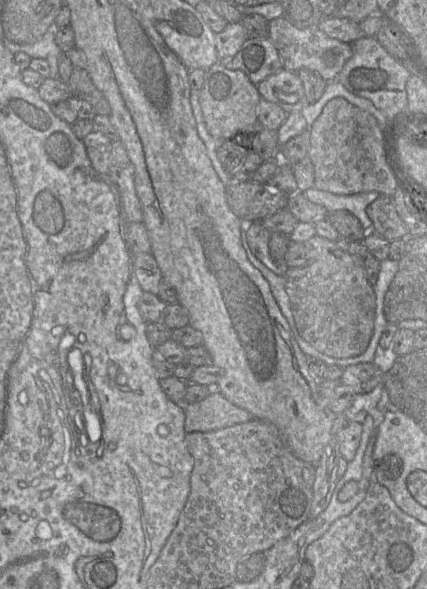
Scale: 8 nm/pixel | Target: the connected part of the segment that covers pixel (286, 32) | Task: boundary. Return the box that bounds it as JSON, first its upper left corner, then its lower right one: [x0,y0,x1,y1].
[268,16,352,81]

